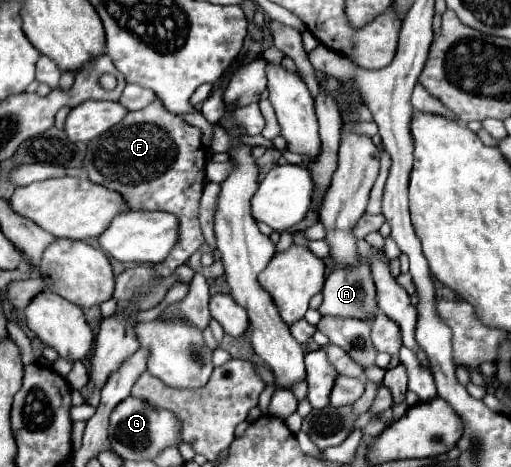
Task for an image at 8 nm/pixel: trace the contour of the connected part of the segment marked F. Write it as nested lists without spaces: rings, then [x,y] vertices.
[[[156,101],[140,111],[130,111],[124,121],[120,121],[110,131],[92,139],[86,147],[86,155],[82,161],[84,169],[88,171],[90,181],[118,191],[126,199],[130,209],[134,209],[134,211],[138,211],[138,209],[140,211],[168,211],[168,213],[178,215],[180,239],[178,239],[172,255],[166,261],[154,265],[156,273],[162,277],[172,275],[174,269],[178,265],[186,263],[186,259],[192,253],[196,253],[200,249],[200,245],[204,243],[204,235],[202,235],[200,221],[198,221],[198,205],[200,205],[204,179],[206,179],[206,151],[204,151],[204,145],[200,139],[202,139],[202,131],[198,127],[184,123],[182,117],[170,113],[160,101]]]

